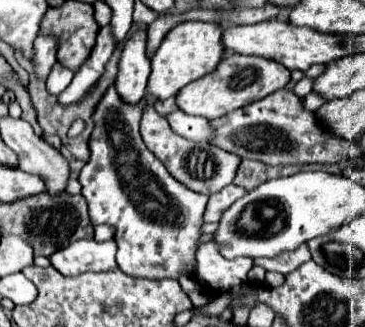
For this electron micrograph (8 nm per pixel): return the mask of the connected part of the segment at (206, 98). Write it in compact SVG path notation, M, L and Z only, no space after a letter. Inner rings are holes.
M225 55L217 69L179 91L177 103L189 115L201 115L205 119L217 119L225 113L231 113L239 107L245 107L253 101L259 101L279 89L283 89L291 81L291 71L285 69L279 61L257 57L257 55Z

